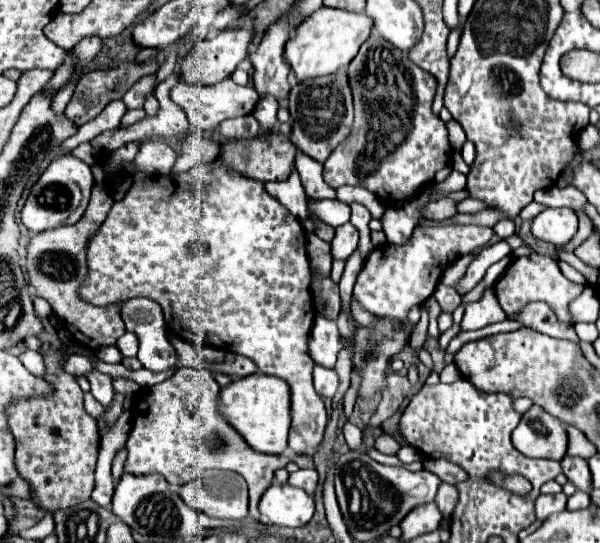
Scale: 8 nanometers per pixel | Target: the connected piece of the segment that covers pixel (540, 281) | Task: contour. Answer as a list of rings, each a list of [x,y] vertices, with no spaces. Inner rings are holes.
[[[534,252],[534,254],[530,254],[530,256],[520,256],[520,258],[516,258],[516,260],[508,266],[506,274],[494,284],[496,298],[500,300],[500,306],[504,308],[506,316],[508,316],[510,320],[514,320],[514,318],[524,310],[526,304],[540,300],[540,302],[546,302],[546,304],[554,310],[556,318],[558,318],[560,322],[564,322],[564,324],[572,324],[570,302],[572,302],[574,298],[578,298],[578,296],[582,294],[582,290],[584,290],[582,286],[570,282],[570,280],[562,274],[562,270],[560,270],[560,266],[558,266],[558,260],[556,260],[554,256],[546,256],[546,254],[538,254],[538,252]]]

